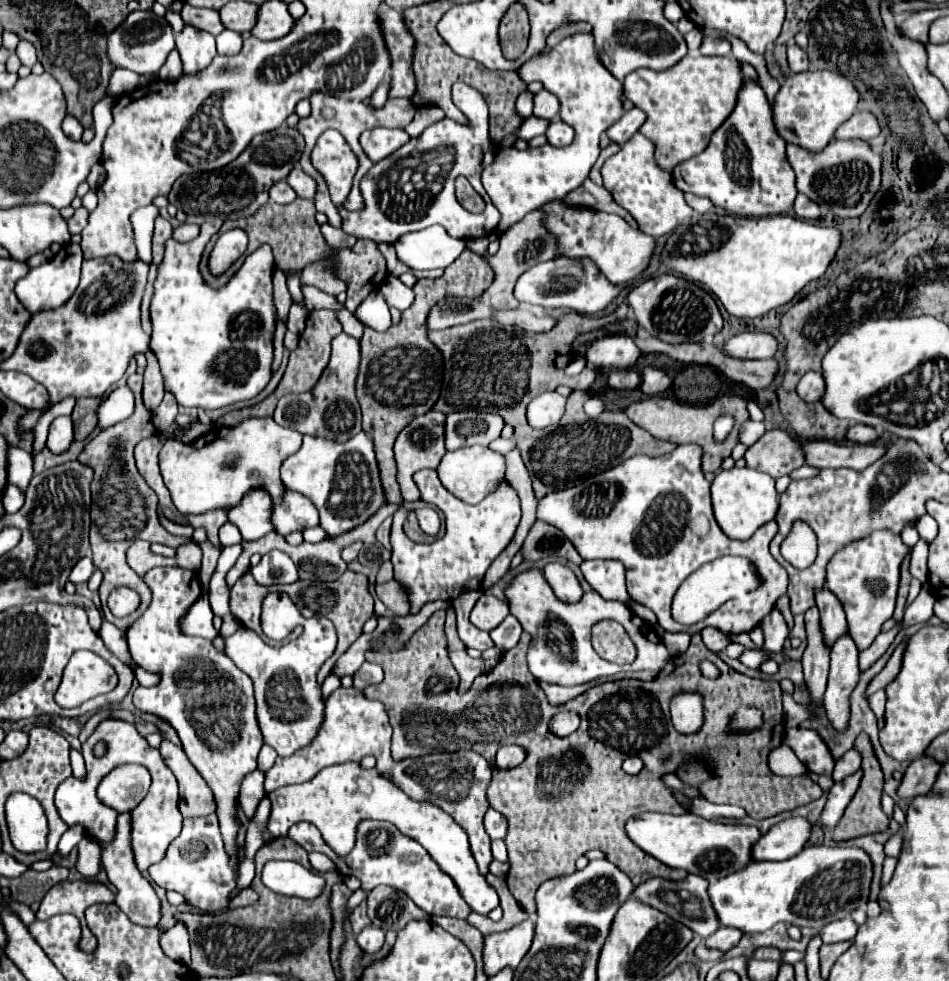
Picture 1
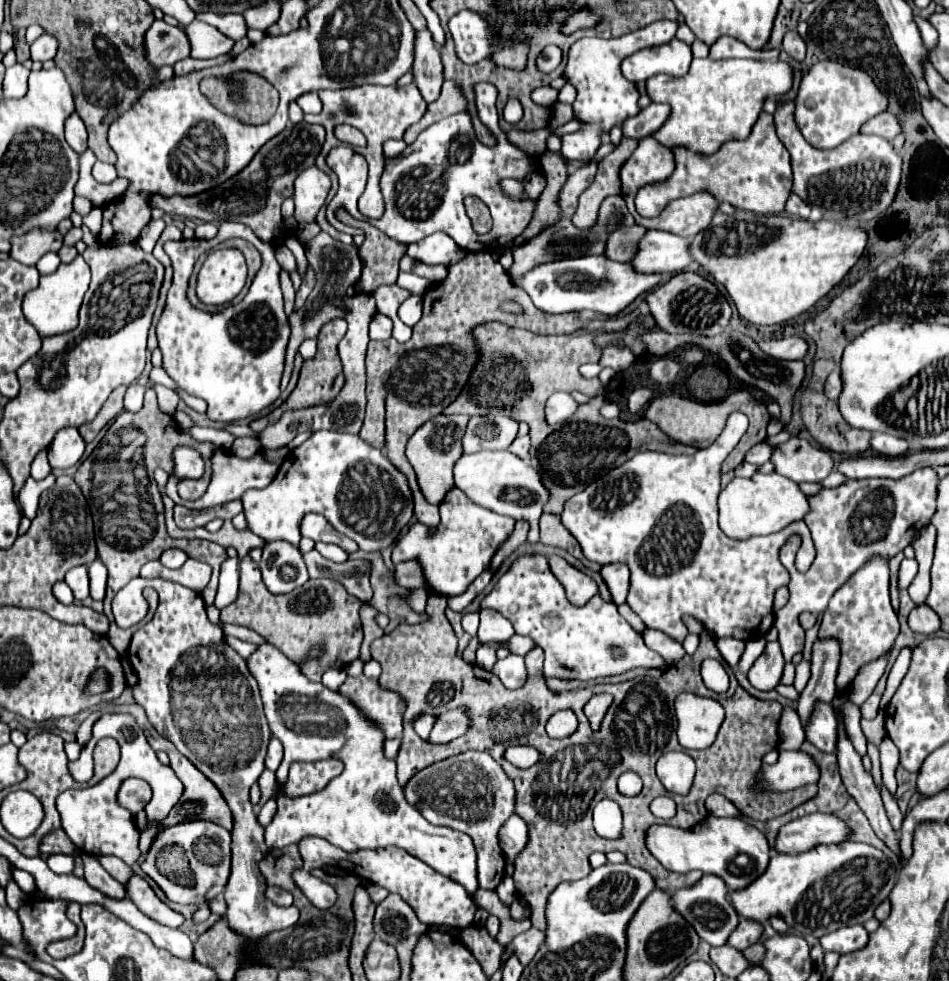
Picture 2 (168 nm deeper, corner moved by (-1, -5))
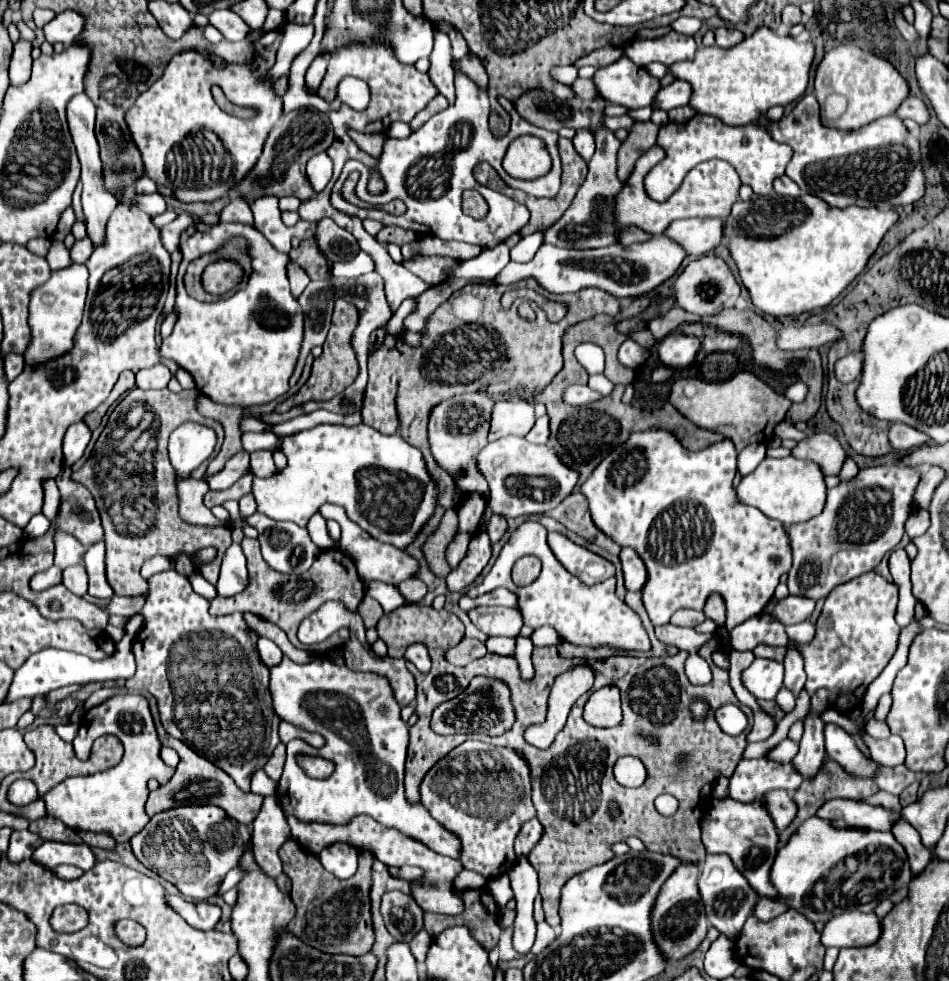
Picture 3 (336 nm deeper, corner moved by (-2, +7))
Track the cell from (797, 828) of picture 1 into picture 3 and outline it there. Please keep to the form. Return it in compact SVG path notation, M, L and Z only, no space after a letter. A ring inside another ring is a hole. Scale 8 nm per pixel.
M832 799L818 809L818 815L822 819L832 819L834 823L840 823L840 827L868 827L878 831L890 831L892 825L902 817L894 809L868 805L854 799Z

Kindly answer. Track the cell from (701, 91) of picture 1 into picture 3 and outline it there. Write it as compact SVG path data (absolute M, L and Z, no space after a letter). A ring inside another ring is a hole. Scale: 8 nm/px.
M760 27L734 47L702 47L694 61L676 63L670 71L678 79L692 83L692 109L704 115L716 115L728 125L748 125L760 119L770 107L786 107L800 99L808 87L812 61L814 45L810 41L798 43L790 35L776 35L768 27Z

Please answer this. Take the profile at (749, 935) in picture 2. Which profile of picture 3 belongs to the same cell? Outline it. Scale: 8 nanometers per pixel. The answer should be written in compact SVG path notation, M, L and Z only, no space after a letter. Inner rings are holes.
M762 897L760 903L754 907L754 915L758 919L764 919L764 921L770 921L770 919L774 919L776 915L780 915L784 911L788 911L788 905L786 905L786 901L782 897L778 897L778 899Z

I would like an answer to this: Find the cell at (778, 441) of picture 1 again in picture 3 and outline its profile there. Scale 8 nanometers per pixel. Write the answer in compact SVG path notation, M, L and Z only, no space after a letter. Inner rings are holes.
M812 433L792 449L792 455L820 463L820 467L824 467L824 475L838 475L846 461L846 451L830 433Z

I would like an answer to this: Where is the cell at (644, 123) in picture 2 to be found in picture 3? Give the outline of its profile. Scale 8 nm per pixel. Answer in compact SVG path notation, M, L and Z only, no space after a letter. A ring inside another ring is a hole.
M676 79L674 83L670 83L668 87L662 87L660 93L656 95L656 109L664 109L670 111L674 107L682 107L690 103L690 95L692 95L692 85L688 81Z

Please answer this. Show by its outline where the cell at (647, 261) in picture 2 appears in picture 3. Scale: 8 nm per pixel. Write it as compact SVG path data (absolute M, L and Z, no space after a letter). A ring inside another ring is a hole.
M680 219L664 235L678 239L690 257L702 257L722 243L724 219Z

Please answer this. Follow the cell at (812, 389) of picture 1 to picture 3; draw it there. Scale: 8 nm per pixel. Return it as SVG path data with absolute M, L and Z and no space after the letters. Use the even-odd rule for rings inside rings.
M848 355L836 363L836 377L842 383L850 383L862 375L862 355Z

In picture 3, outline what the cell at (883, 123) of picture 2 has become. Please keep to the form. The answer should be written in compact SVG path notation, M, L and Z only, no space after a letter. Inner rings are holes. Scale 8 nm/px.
M908 97L902 105L900 111L896 113L900 119L914 119L920 125L926 125L930 119L930 111L926 107L926 103L918 97Z

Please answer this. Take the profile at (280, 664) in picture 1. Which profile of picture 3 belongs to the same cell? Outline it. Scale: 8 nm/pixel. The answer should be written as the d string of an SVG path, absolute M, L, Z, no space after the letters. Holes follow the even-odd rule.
M318 655L308 665L298 665L288 657L284 657L278 667L270 669L268 689L274 701L274 711L280 719L294 723L302 729L316 731L326 739L326 745L318 751L300 739L288 743L288 759L276 791L276 797L280 799L280 805L286 815L296 815L300 821L308 823L318 821L318 823L336 823L336 825L348 823L352 815L372 815L372 819L376 819L380 825L400 829L406 835L420 839L436 853L458 857L460 843L456 843L456 837L448 835L448 831L444 831L444 827L440 827L440 823L436 823L422 805L410 805L404 797L402 779L404 779L404 761L408 749L408 725L400 717L400 705L394 699L390 681L386 677L376 673L352 671L346 665L332 663L324 655ZM300 753L330 759L334 763L334 773L330 775L330 779L320 781L310 777L296 761L296 755Z

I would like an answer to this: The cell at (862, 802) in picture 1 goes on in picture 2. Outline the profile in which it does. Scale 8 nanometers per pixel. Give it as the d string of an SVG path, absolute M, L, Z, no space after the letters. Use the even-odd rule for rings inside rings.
M877 715L875 719L861 721L861 729L865 733L865 737L873 743L873 745L881 745L881 739L885 737L885 721L883 715Z

